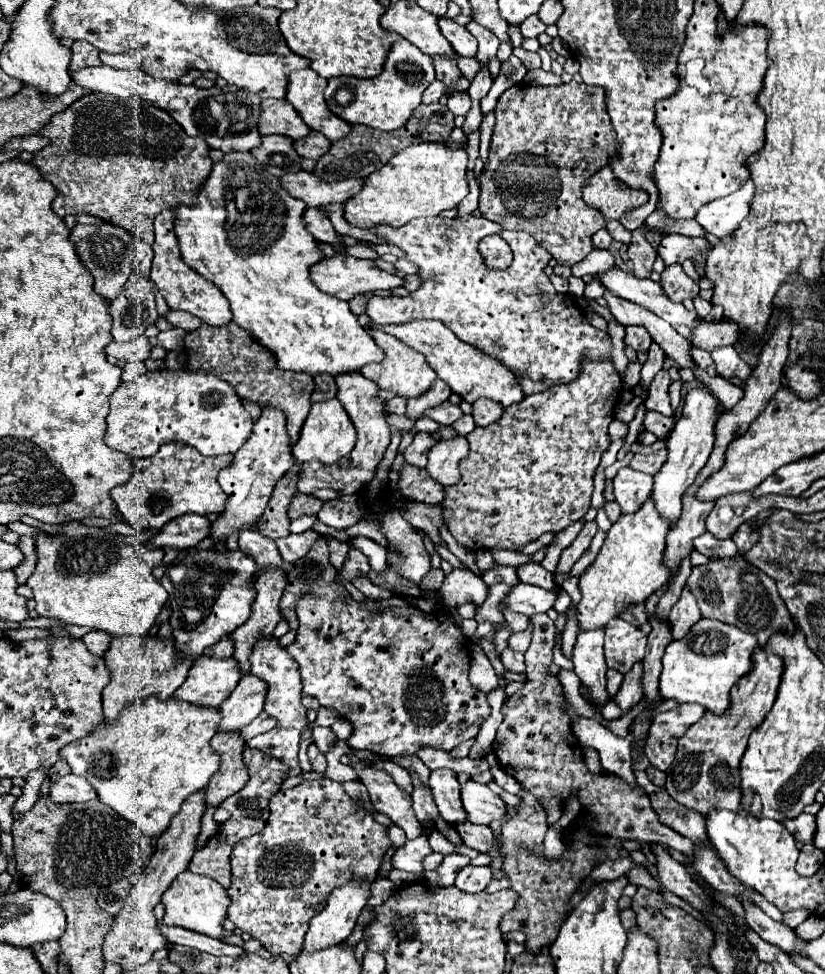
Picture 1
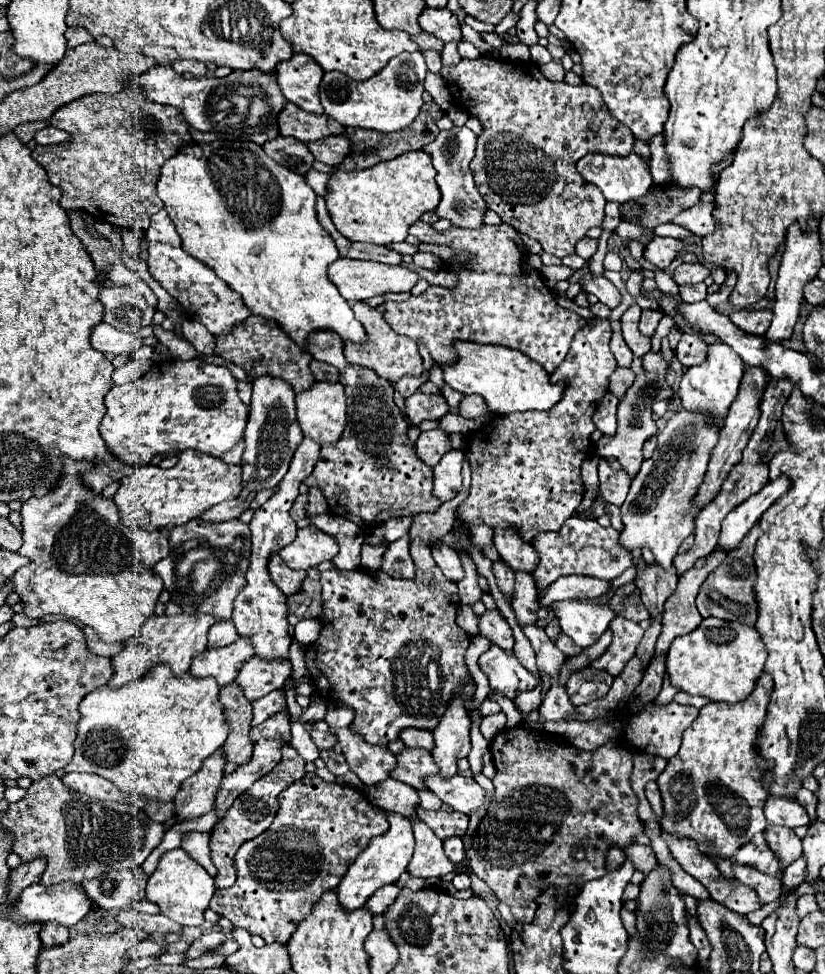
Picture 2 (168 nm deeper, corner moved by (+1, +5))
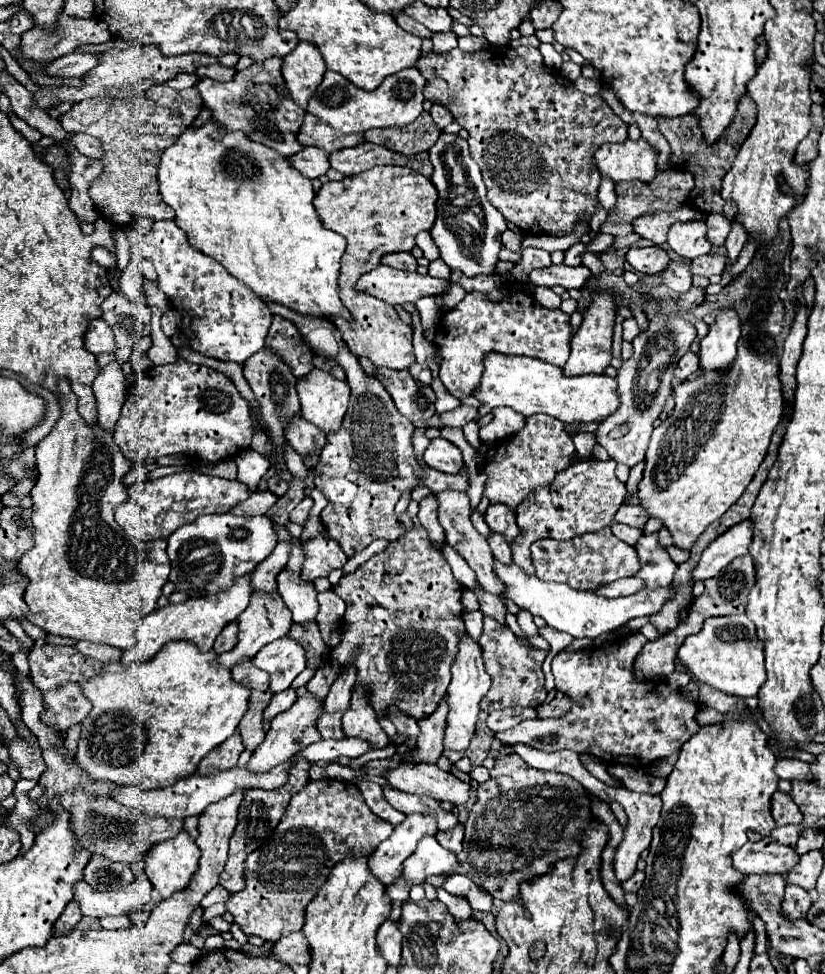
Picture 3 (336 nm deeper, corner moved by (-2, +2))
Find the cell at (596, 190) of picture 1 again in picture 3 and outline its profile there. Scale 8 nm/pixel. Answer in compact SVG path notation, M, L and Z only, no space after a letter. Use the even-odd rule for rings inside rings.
M644 141L604 143L594 153L594 165L602 177L608 177L614 185L622 181L650 183L656 177L656 151Z

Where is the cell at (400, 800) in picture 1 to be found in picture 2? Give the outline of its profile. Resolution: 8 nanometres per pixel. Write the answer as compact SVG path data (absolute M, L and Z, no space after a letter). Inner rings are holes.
M351 726L341 728L337 738L343 746L343 756L347 758L349 768L361 778L365 786L373 786L389 778L389 772L395 768L395 756L387 746L367 744L363 736L351 732Z

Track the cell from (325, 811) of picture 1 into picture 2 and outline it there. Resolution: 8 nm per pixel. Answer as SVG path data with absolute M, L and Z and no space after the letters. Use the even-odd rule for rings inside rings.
M305 774L301 780L293 782L279 794L279 804L281 806L271 828L245 842L235 854L237 882L231 888L217 890L209 904L211 910L229 918L233 926L261 936L267 944L287 944L297 924L307 916L307 912L311 912L321 894L337 888L343 872L347 872L351 866L351 860L355 860L355 856L367 848L373 836L385 834L389 828L385 810L369 804L363 790L353 790L337 782L325 782L317 774Z

